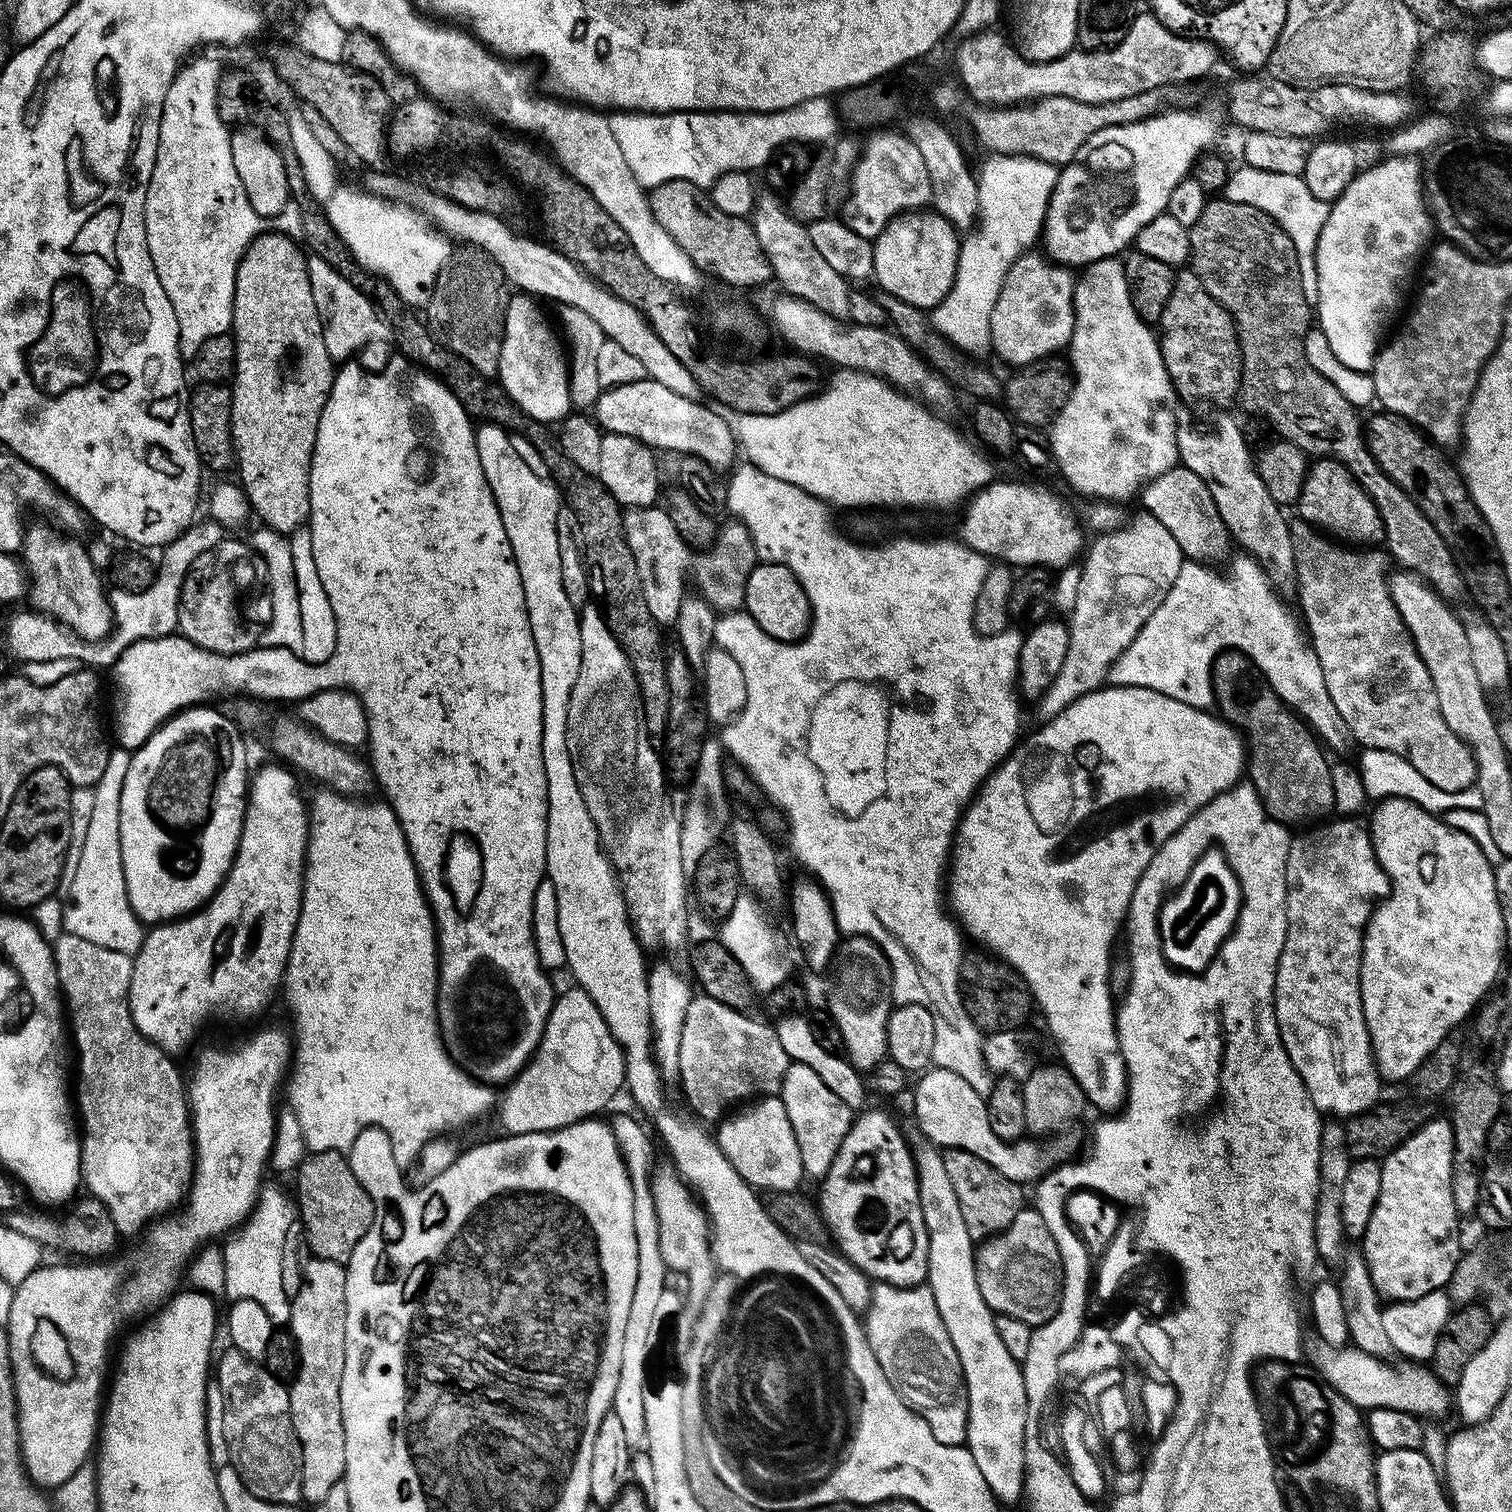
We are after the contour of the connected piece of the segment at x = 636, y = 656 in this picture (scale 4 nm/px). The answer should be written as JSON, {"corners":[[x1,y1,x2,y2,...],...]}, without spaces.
{"corners":[[378,284,380,285,376,288,375,299,390,329,390,336,392,332,397,346,400,347,397,348,399,355,439,376,441,382,458,398,458,402,462,402,469,416,480,422,499,424,505,430,526,437,542,454,542,458,546,458,546,466,550,466,552,480,560,490,563,503,576,519,576,531,584,554,584,567,588,569,591,595,602,605,602,615,612,632,612,639,619,642,620,651,626,654,636,675,636,684,640,688,640,705,644,708,644,725,649,733,663,733,664,724,668,721,666,647,664,648,664,640,660,637,661,625,657,624,650,610,646,610,646,598,642,598,638,566,634,566,634,554,630,554,630,546,624,533,622,505,600,481,599,475,580,470,560,448,553,433,551,436,543,423,532,420,524,413,495,379,478,374,478,370,474,370,474,366,470,366,466,358,454,354,440,343,427,323,421,317,419,320,415,316,417,313,400,300,389,284]]}

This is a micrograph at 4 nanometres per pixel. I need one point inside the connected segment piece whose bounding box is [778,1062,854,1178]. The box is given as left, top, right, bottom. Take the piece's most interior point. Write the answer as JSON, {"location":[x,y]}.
{"location":[821,1120]}

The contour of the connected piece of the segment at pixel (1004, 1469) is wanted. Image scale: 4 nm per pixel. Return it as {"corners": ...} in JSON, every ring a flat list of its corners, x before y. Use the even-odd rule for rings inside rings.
{"corners":[[931,1142,923,1143,915,1145,914,1159,918,1178,918,1202,922,1206,922,1222,926,1222,928,1235,926,1287,934,1294,934,1302,938,1302,938,1314,942,1314,942,1322,946,1322,950,1342,954,1342,954,1350,958,1350,958,1358,962,1362,962,1374,968,1391,968,1432,972,1438,976,1460,979,1460,980,1468,987,1473,996,1492,1003,1493,1008,1486,1006,1484,1019,1485,1024,1479,1024,1431,1028,1417,1024,1373,1021,1365,1006,1350,1005,1343,995,1329,995,1315,988,1309,978,1290,974,1238,966,1226,966,1218,962,1218,954,1185,946,1174,944,1152]]}

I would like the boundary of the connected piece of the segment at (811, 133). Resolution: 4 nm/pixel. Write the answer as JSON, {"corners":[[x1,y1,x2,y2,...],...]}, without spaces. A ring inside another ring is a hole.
{"corners":[[826,96,810,98,781,112,616,110,608,116,608,121,622,149,622,158,626,158,626,166,630,166,630,174,648,190,671,180,689,180,708,190,727,172,763,169,772,153,783,144,797,140,809,146,820,146,831,141,838,132,838,112]]}

